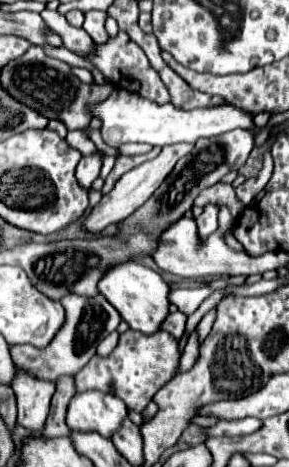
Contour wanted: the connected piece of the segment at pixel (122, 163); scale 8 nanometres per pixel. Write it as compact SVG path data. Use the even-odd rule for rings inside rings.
M153 148L151 152L147 152L147 154L143 154L143 156L119 156L119 158L117 158L117 164L115 164L115 168L111 170L111 174L107 176L105 186L103 186L101 192L103 192L103 194L109 194L111 188L115 186L115 182L117 182L125 172L129 172L131 168L143 164L147 158L155 158L157 154L159 154L159 148Z

